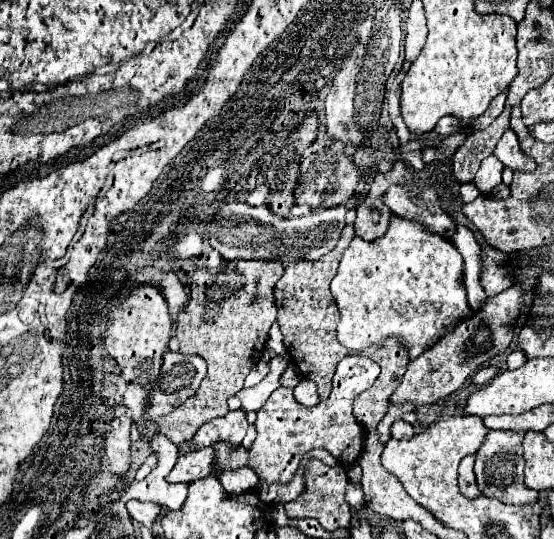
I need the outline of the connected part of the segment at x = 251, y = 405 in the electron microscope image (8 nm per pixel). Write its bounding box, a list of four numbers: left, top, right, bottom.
[236,360,284,412]

